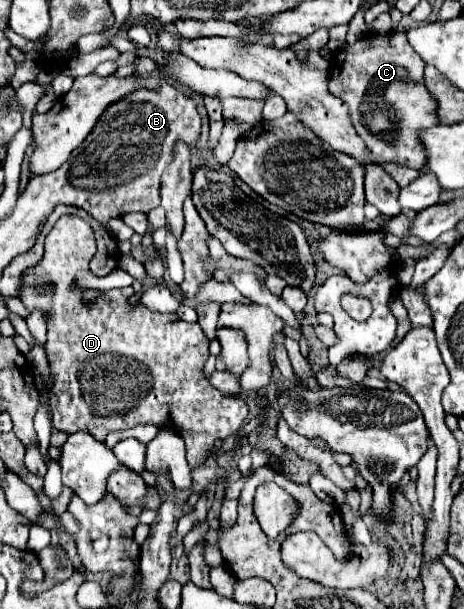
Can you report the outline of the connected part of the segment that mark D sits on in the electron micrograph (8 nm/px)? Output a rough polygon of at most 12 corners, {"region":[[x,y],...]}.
{"region":[[62,215],[20,295],[46,305],[52,423],[184,437],[190,467],[248,415],[202,375],[198,323],[82,305],[94,231]]}

